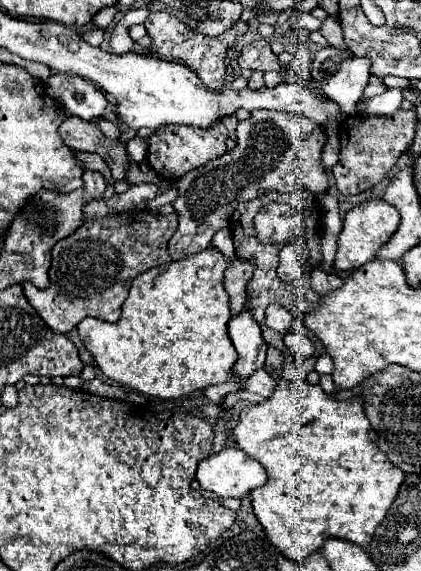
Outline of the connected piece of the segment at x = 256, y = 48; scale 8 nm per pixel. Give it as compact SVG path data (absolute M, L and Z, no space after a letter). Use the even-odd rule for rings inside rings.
M255 40L251 44L247 44L239 58L237 64L241 68L249 68L249 70L279 70L283 72L283 64L279 62L279 58L271 52L271 46L267 40Z

